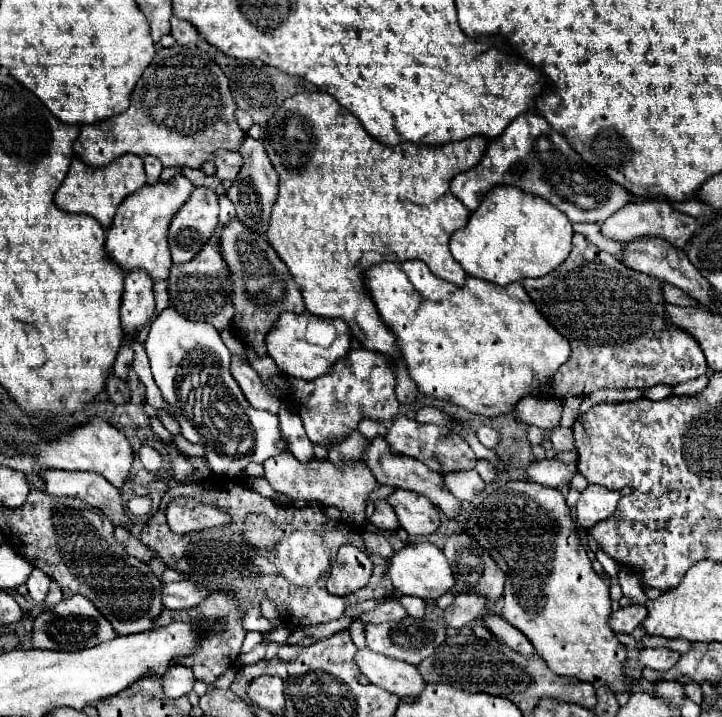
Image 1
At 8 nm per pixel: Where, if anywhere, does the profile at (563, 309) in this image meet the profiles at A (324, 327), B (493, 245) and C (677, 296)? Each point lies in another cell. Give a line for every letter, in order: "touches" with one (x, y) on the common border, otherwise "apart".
A: apart
B: touches (553, 268)
C: touches (661, 293)

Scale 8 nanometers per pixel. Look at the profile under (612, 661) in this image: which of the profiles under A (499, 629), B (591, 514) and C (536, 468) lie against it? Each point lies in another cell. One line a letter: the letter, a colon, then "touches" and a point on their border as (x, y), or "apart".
A: touches (519, 629)
B: touches (575, 520)
C: touches (542, 485)

